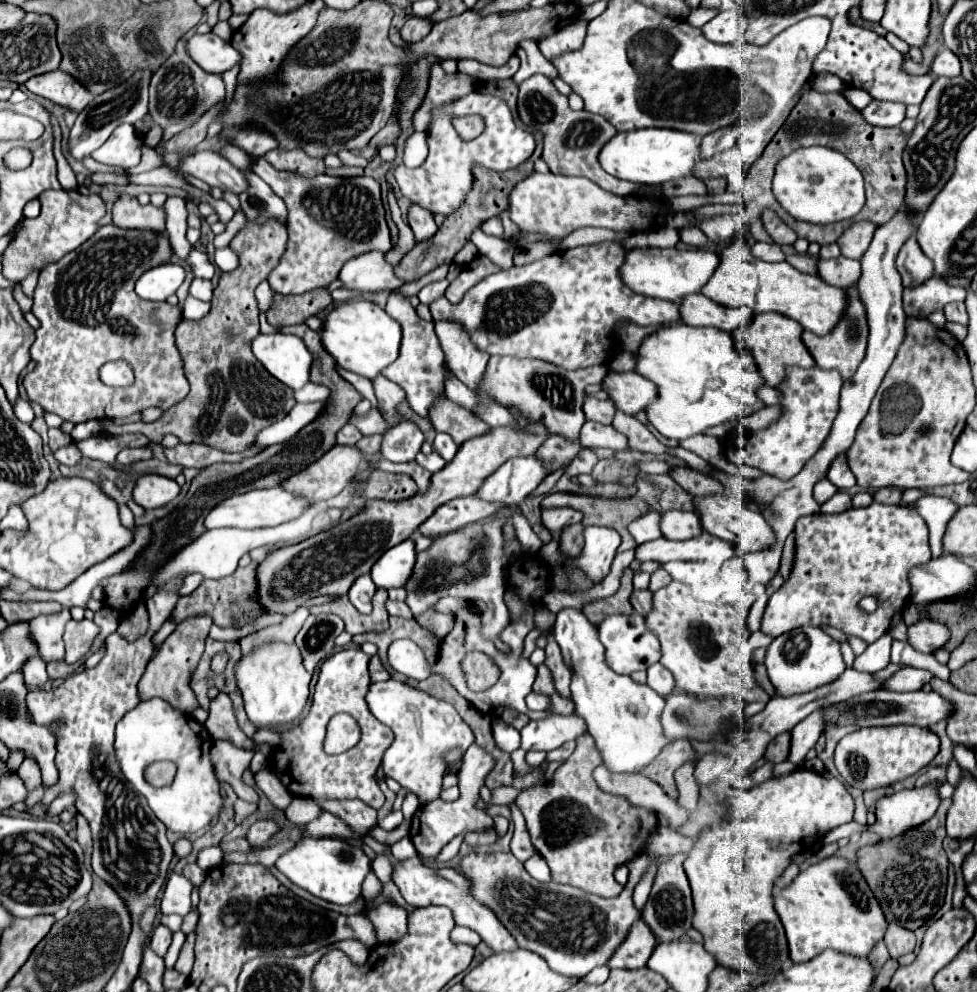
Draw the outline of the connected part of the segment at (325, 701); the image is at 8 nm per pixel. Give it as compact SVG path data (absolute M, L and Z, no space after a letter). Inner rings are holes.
M347 648L337 654L331 654L325 658L319 670L319 680L315 684L313 702L309 714L301 720L299 726L281 732L281 744L271 754L271 764L279 764L279 776L283 774L283 782L295 796L307 796L315 800L345 800L345 798L357 798L373 808L381 808L385 802L383 792L377 786L375 774L383 760L383 752L393 742L393 732L381 724L375 716L371 716L365 694L369 688L369 672L367 672L369 656L365 656L359 648ZM345 712L351 714L359 728L361 728L361 740L347 750L345 754L329 756L323 752L323 740L325 740L325 728L327 722L337 714ZM281 760L281 762L275 762ZM295 782L299 788L295 788Z

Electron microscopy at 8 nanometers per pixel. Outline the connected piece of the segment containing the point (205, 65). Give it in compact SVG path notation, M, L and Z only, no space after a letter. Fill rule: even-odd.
M213 32L189 36L185 48L191 60L195 60L195 64L211 74L223 74L241 62L239 52Z

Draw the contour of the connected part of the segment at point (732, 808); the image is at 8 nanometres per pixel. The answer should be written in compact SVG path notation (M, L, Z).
M797 768L785 778L771 778L747 792L727 788L723 794L723 800L729 804L727 818L717 826L703 830L685 860L695 908L691 924L701 932L707 952L715 956L719 966L747 974L775 976L789 966L789 946L783 924L773 908L773 880L789 866L791 856L801 852L805 844L817 842L829 830L853 820L853 798L837 778L823 778L807 768Z

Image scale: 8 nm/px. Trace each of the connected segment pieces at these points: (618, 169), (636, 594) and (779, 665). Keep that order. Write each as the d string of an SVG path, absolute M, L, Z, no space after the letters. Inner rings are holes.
M641 128L631 132L617 132L617 136L599 150L599 164L607 174L645 186L691 176L697 158L699 138L689 132L668 128Z
M633 590L629 602L631 602L631 606L633 606L635 612L639 612L641 616L645 616L651 610L651 598L653 598L651 590Z
M801 626L791 632L783 632L777 636L765 654L765 668L771 684L775 686L777 696L793 696L811 692L823 684L837 680L845 672L845 662L841 656L839 642L827 640L823 642L823 630L813 626Z

